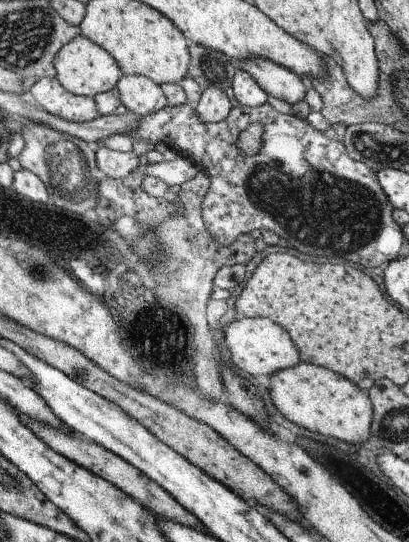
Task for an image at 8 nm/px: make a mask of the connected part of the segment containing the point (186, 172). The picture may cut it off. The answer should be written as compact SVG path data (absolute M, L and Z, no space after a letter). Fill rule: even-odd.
M179 155L174 160L165 160L162 163L149 163L146 167L140 168L145 176L156 177L164 181L168 187L183 185L186 181L193 179L200 169L190 159Z

